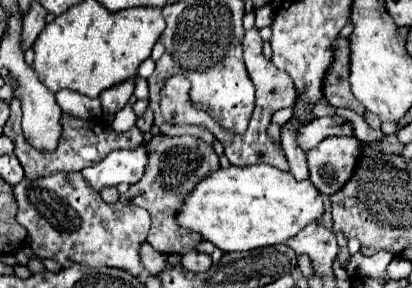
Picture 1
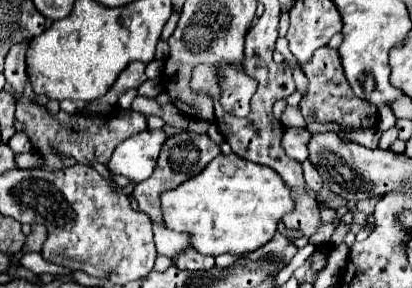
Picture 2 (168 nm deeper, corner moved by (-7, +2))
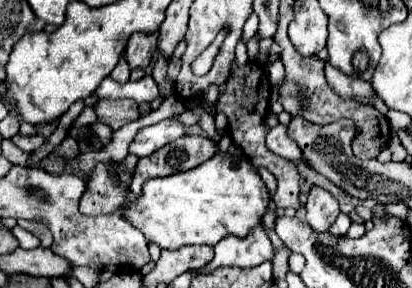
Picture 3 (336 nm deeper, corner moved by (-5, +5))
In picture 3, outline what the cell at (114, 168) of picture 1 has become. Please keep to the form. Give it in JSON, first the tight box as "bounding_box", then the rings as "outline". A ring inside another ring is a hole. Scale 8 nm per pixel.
{"bounding_box":[129,118,185,158],"outline":[[[167,118],[155,126],[141,128],[137,132],[137,136],[133,138],[133,142],[129,144],[129,154],[135,154],[137,158],[145,158],[145,156],[157,152],[159,148],[163,148],[165,144],[177,140],[183,134],[185,134],[183,124],[179,124],[173,118]]]}

